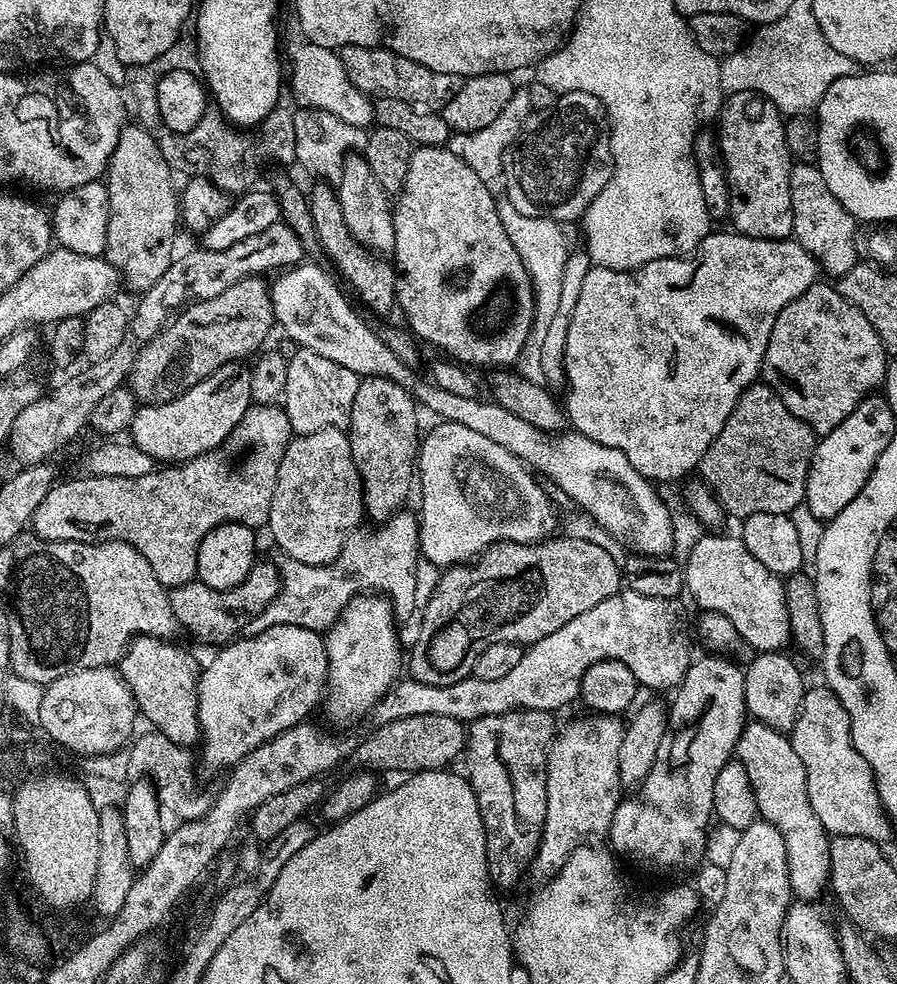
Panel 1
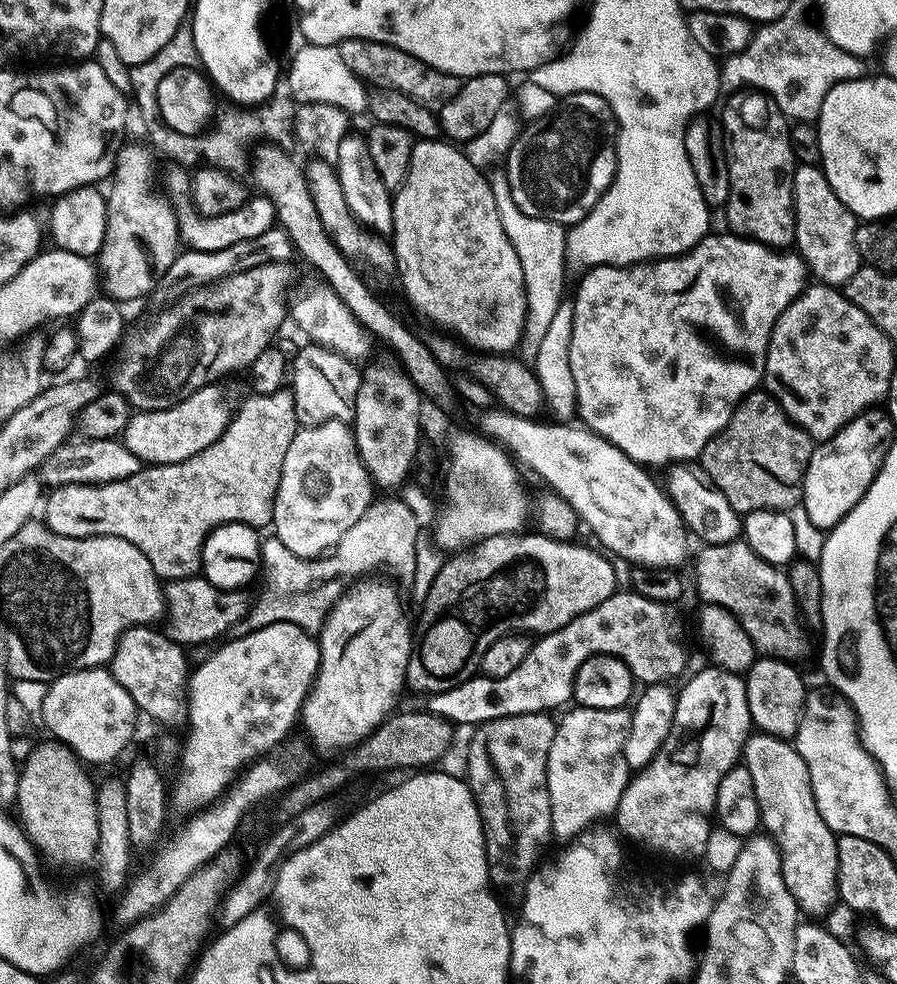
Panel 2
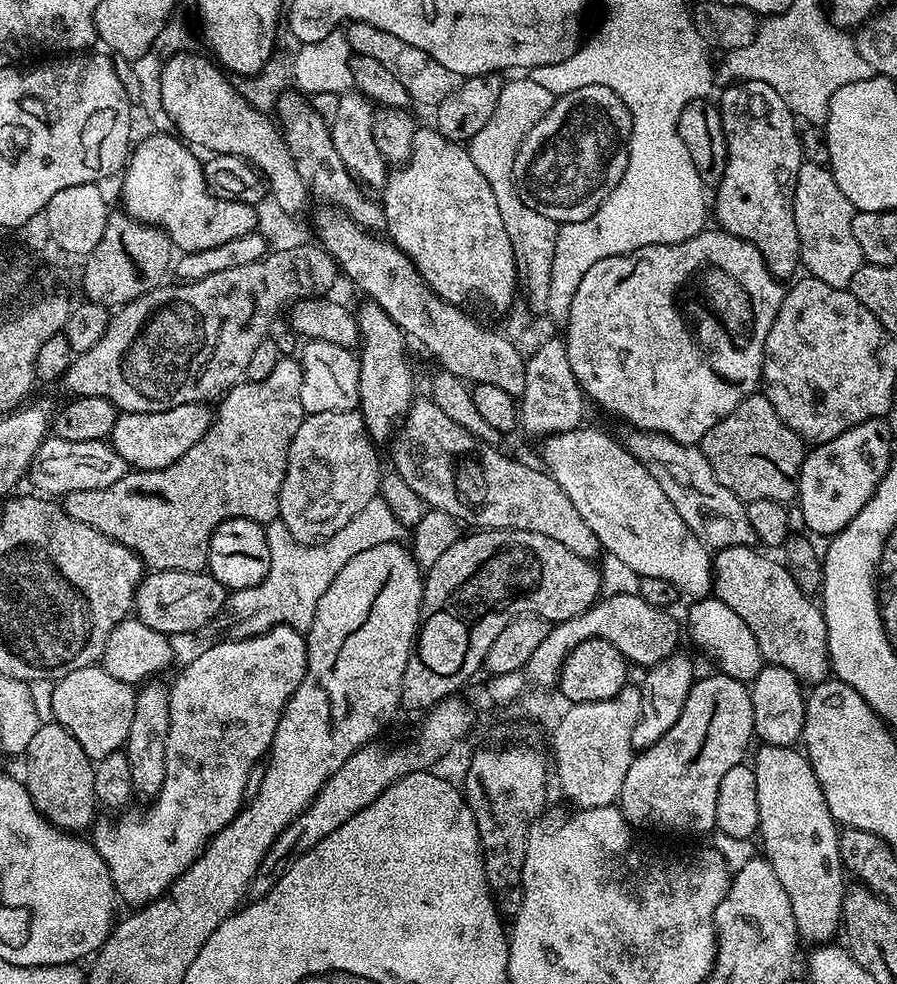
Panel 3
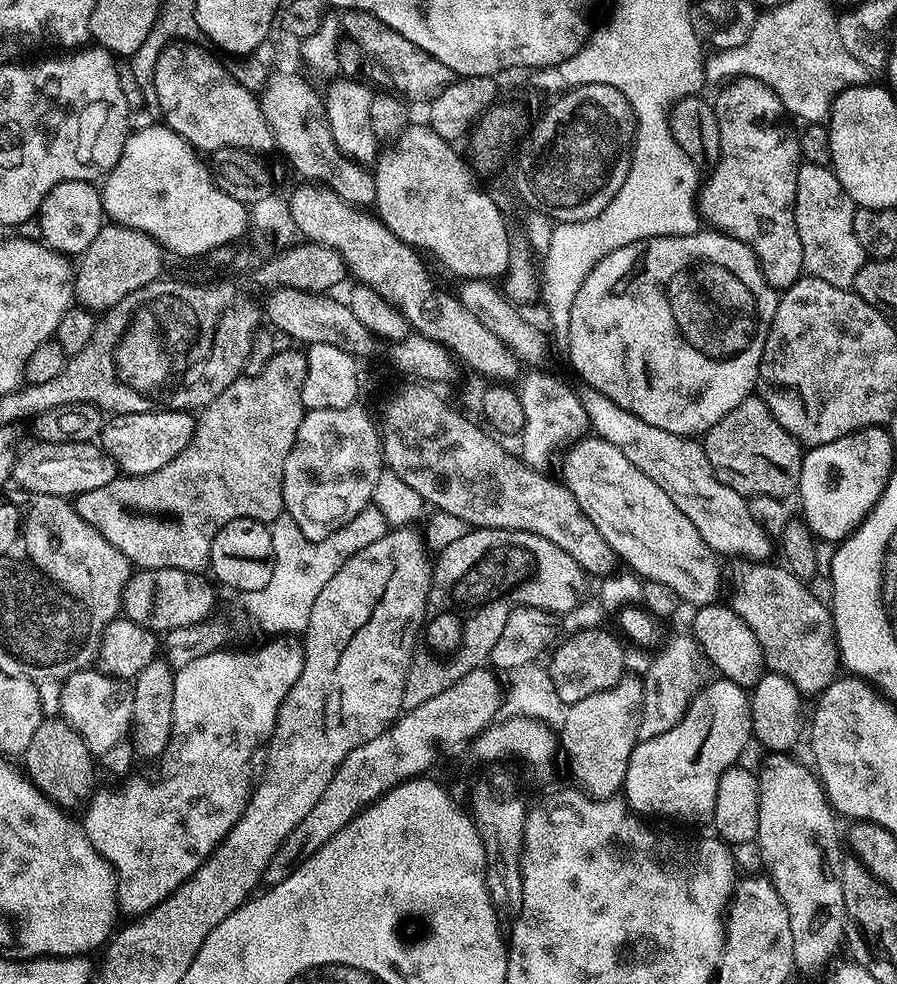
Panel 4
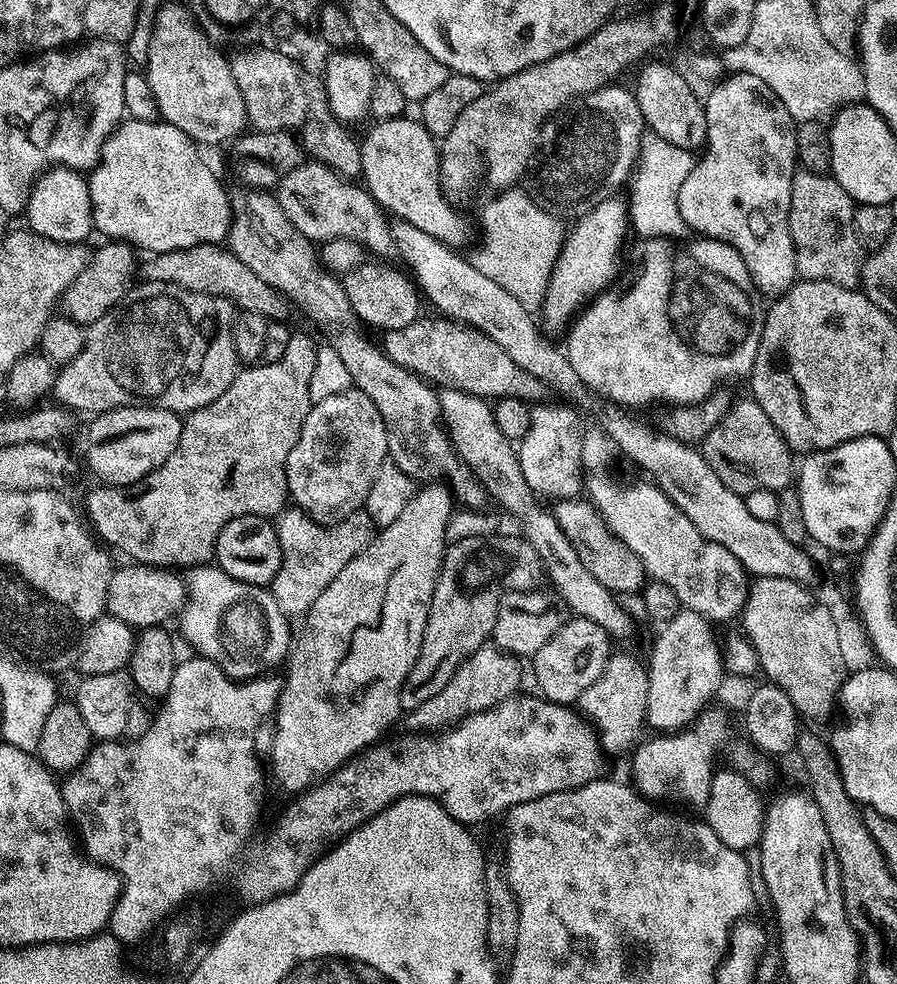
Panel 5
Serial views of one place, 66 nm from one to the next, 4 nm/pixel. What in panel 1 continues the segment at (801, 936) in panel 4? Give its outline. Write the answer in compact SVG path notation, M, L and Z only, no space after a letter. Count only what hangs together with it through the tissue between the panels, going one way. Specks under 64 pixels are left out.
M748 722L736 743L735 759L746 766L750 786L754 786L756 811L784 835L788 859L788 884L800 902L816 902L830 884L830 834L818 822L806 786L806 766L794 754L791 739L785 733L759 722Z

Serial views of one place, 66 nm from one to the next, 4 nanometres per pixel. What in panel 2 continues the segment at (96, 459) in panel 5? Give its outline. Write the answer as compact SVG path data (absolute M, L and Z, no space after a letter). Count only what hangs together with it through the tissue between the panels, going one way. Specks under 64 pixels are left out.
M208 385L190 398L162 411L133 413L122 433L122 443L143 463L177 464L198 454L223 433L232 417L230 406L219 385Z

